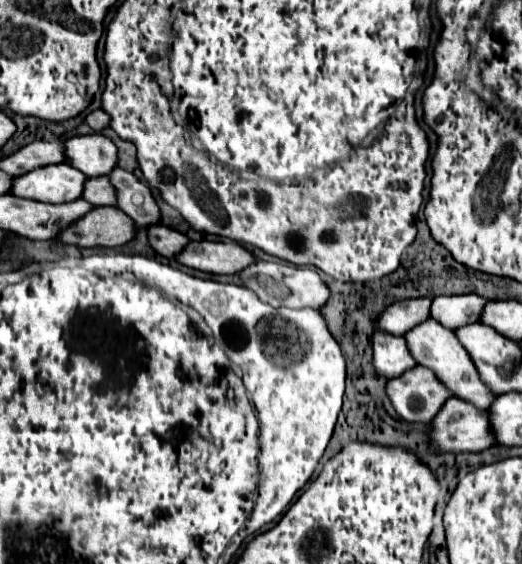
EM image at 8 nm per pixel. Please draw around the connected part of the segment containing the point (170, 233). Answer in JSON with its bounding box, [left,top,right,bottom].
[149,224,191,258]

